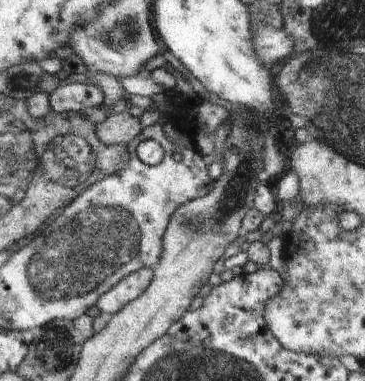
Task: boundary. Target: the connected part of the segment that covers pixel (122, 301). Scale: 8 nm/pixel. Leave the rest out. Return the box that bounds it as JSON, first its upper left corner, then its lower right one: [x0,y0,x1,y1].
[95,268,153,316]

